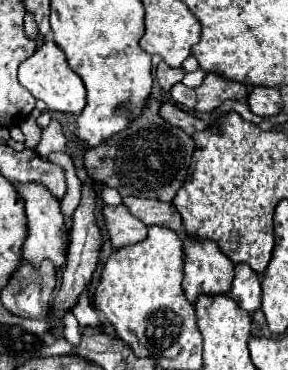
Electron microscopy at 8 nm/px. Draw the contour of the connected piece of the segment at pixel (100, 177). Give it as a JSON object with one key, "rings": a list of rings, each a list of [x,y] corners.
{"rings":[[[150,99],[144,115],[136,119],[128,131],[122,131],[106,143],[84,153],[84,165],[96,183],[116,189],[122,197],[152,197],[158,201],[174,199],[186,181],[194,153],[194,139],[182,129],[166,123],[158,109],[160,101]]]}

